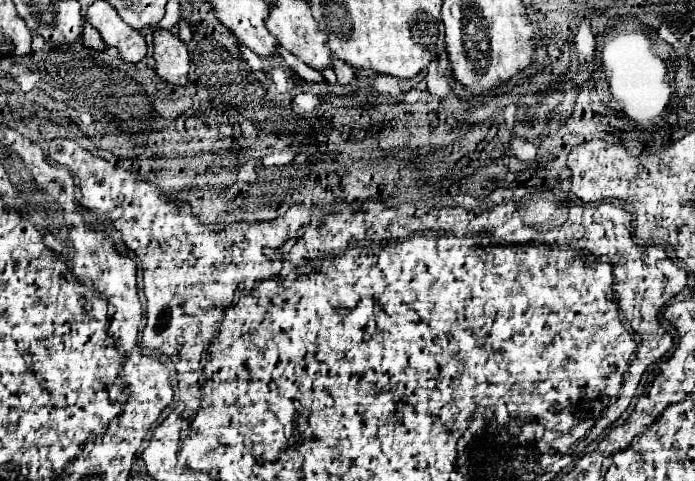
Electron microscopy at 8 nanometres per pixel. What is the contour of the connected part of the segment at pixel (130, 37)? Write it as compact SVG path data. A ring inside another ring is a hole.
M96 1L88 7L86 19L98 29L106 45L118 47L120 57L130 63L138 63L146 55L146 41L144 35L126 25L118 11L108 5L106 1Z

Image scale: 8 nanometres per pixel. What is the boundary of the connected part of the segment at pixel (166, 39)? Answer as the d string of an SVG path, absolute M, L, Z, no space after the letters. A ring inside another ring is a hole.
M166 29L154 31L154 69L162 79L174 85L186 83L188 61L190 57L180 37Z

